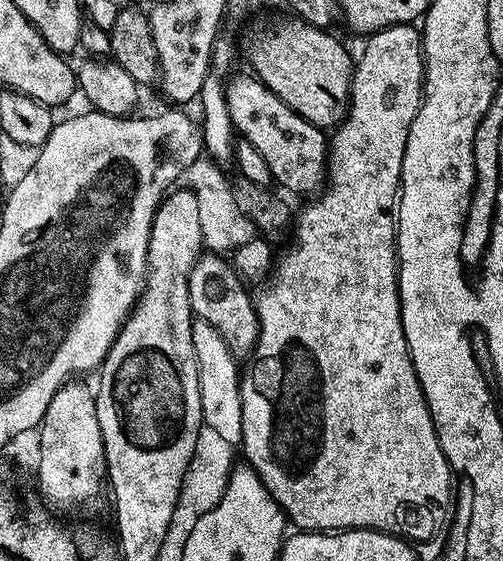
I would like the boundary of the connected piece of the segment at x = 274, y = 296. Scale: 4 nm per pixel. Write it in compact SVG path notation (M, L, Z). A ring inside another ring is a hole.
M393 24L387 28L382 28L379 32L369 33L365 37L366 49L362 52L362 57L357 57L354 65L354 76L350 80L350 107L346 109L346 116L337 128L333 129L332 135L328 140L328 159L326 161L326 171L328 179L324 187L313 197L314 200L302 213L297 213L296 223L293 225L294 245L286 248L282 252L282 257L277 257L276 263L272 268L272 275L261 285L258 296L254 300L254 309L258 314L258 341L252 353L251 362L247 368L241 369L241 384L239 394L242 398L243 408L243 436L240 443L240 452L246 455L245 463L253 471L258 473L260 482L272 494L272 498L286 513L286 519L291 525L294 524L298 530L341 530L341 529L374 529L380 532L388 532L394 536L403 537L410 542L416 540L426 540L429 536L434 536L438 532L438 527L442 523L445 525L448 520L448 509L452 504L452 469L446 456L442 452L442 447L438 441L438 431L434 429L434 423L430 417L430 408L426 405L426 396L422 393L422 384L418 381L418 375L414 369L414 360L410 357L410 347L406 345L406 335L402 329L402 304L398 300L398 254L396 251L396 201L400 195L400 185L402 183L402 163L404 162L404 150L408 142L408 130L416 118L416 114L422 105L422 84L426 80L426 63L422 61L422 34L414 24Z

